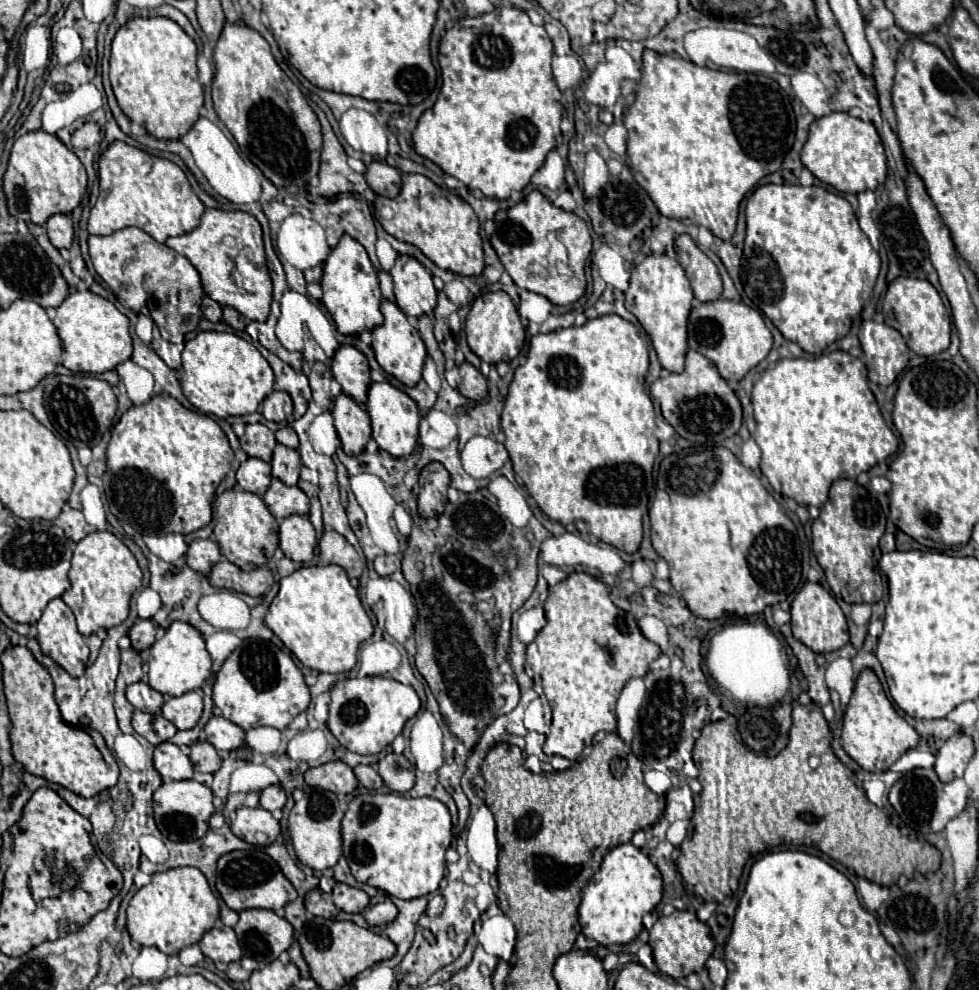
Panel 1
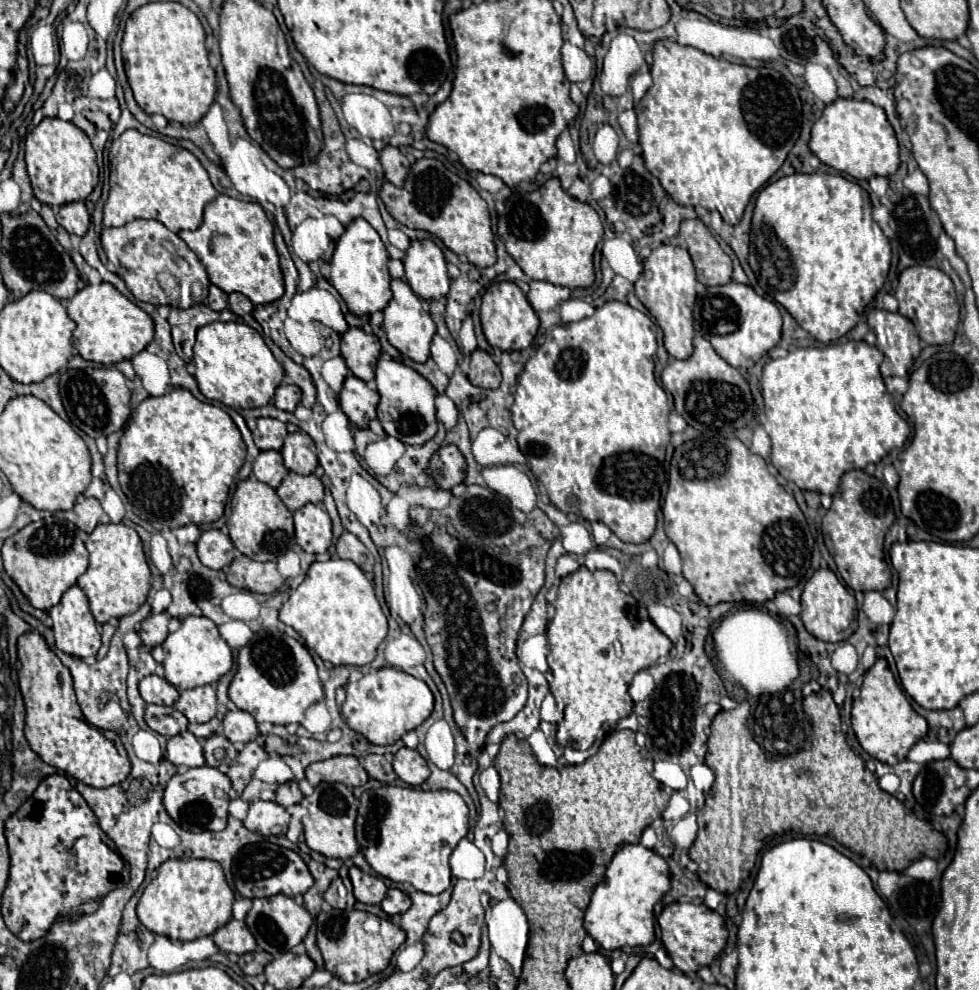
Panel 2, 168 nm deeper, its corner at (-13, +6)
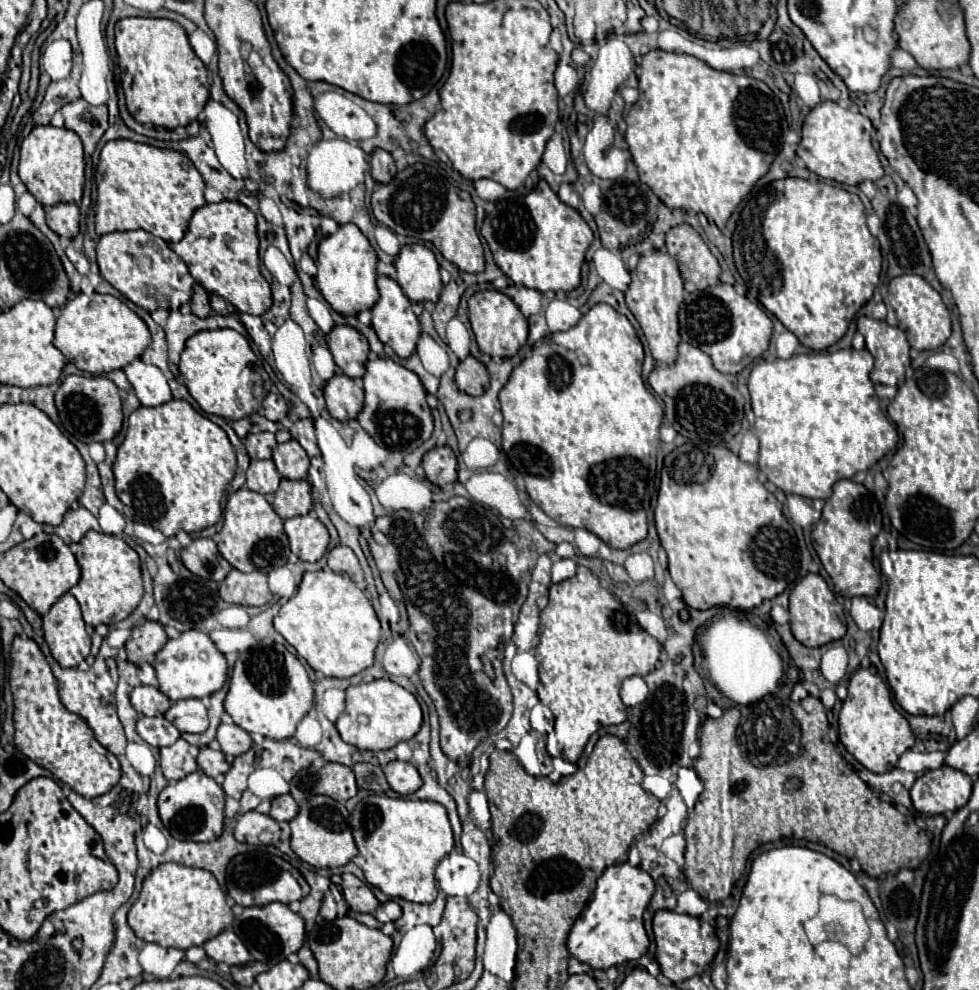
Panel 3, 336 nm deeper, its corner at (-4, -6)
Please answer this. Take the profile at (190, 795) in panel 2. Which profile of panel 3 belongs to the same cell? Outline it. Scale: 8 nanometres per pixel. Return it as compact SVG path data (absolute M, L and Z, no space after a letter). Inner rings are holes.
M201 769L189 773L187 777L169 783L159 793L159 815L165 829L181 841L215 841L223 831L223 809L225 809L225 793L223 787L207 777Z

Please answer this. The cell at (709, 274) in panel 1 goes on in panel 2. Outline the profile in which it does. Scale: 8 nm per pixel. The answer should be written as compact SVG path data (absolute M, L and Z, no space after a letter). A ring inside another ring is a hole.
M700 219L684 221L680 237L686 241L686 249L694 261L696 275L702 285L726 285L732 281L732 259L722 251Z

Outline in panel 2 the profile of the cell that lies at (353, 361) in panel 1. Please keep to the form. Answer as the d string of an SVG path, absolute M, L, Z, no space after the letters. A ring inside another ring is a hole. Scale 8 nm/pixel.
M348 329L342 335L342 357L348 369L362 381L372 381L376 371L376 361L380 357L380 343L374 335L366 335L362 329Z

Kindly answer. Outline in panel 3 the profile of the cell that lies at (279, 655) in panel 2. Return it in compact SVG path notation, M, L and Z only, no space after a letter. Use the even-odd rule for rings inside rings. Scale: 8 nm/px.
M285 645L253 647L239 653L225 697L225 711L239 727L271 739L289 739L311 707L313 685L301 661Z

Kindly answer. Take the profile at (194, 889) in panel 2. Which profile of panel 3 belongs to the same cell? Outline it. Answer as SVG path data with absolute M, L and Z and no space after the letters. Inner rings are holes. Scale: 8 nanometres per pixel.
M163 863L145 877L139 899L129 911L129 925L139 939L183 951L219 935L233 919L235 915L213 873L175 863Z

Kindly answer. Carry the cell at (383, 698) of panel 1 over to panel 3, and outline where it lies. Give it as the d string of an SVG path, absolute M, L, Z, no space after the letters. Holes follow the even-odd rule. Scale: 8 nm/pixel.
M375 679L371 683L361 683L347 689L347 707L335 725L341 739L357 749L383 751L401 741L409 741L419 731L421 707L417 699L401 685L393 683L391 679Z

